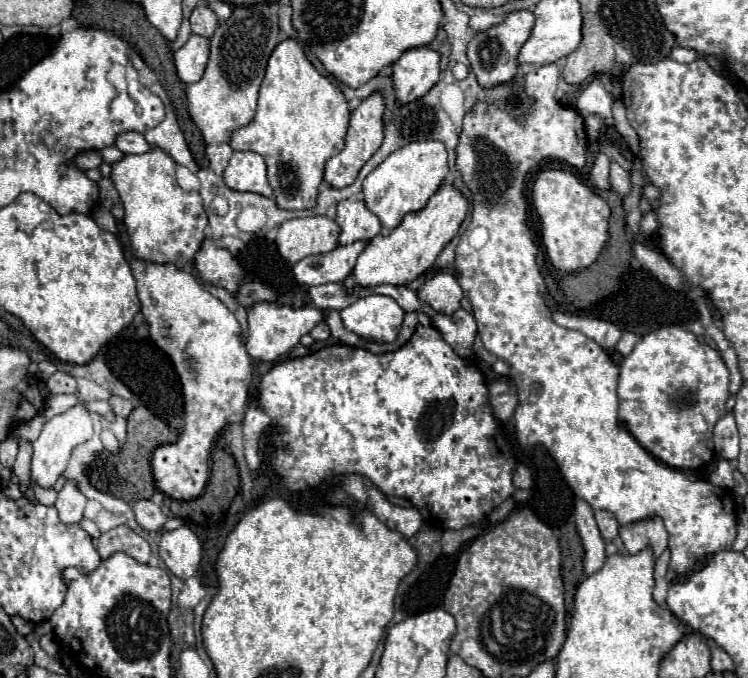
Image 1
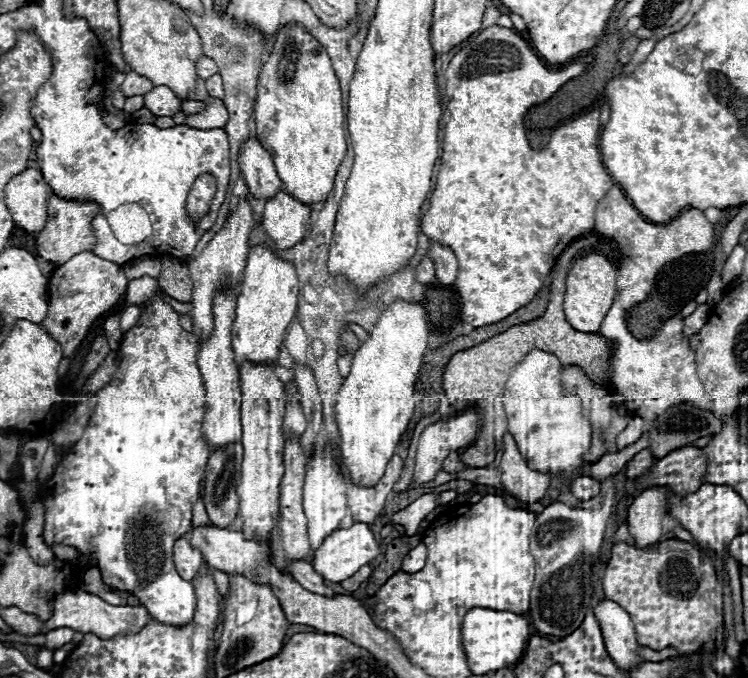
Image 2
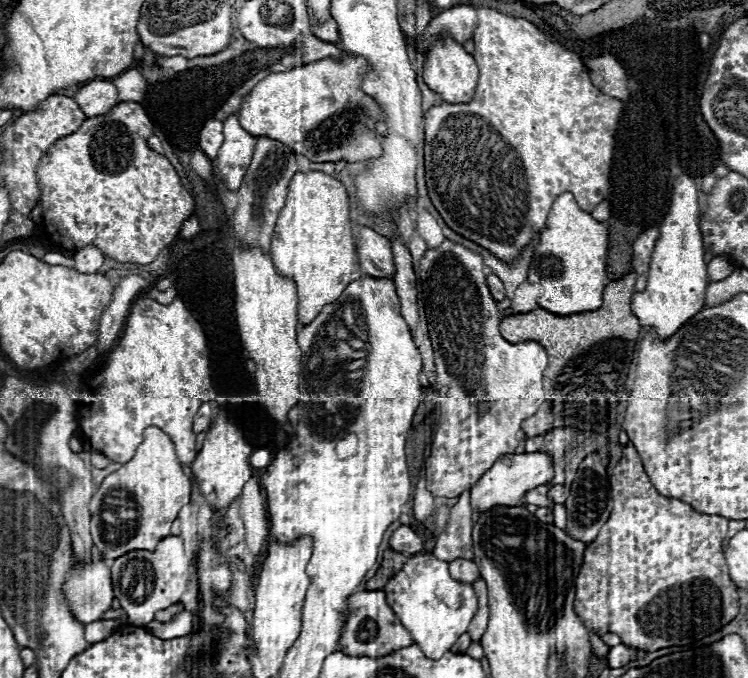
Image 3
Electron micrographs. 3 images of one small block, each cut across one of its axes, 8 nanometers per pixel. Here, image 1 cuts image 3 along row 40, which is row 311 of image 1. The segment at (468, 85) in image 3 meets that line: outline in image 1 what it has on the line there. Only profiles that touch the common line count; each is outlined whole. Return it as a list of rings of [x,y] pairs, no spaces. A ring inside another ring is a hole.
[[[438,272],[426,284],[418,290],[418,298],[422,302],[428,302],[428,306],[438,312],[452,316],[460,308],[464,292],[458,284],[458,280],[450,272]]]

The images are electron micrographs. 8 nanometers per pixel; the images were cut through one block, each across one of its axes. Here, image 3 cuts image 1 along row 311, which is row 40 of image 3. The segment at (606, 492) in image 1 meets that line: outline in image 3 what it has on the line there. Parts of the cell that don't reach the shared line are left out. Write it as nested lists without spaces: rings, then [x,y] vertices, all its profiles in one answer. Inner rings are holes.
[[[478,8],[478,26],[474,30],[474,60],[480,68],[480,78],[476,84],[476,92],[472,102],[466,104],[450,104],[442,102],[438,106],[432,106],[426,114],[426,146],[424,146],[424,172],[426,172],[426,188],[428,196],[434,202],[434,208],[440,212],[444,222],[458,232],[460,236],[472,240],[474,244],[490,250],[498,260],[504,264],[512,264],[518,260],[518,256],[524,252],[524,248],[534,240],[534,236],[540,234],[540,230],[546,224],[548,212],[552,208],[552,202],[562,194],[570,192],[574,194],[578,206],[584,212],[592,212],[602,200],[606,200],[610,193],[610,168],[612,168],[612,156],[614,156],[614,134],[618,128],[618,118],[622,112],[622,102],[602,94],[592,82],[590,76],[576,52],[564,50],[562,46],[550,42],[532,22],[524,18],[506,16],[492,8]]]

